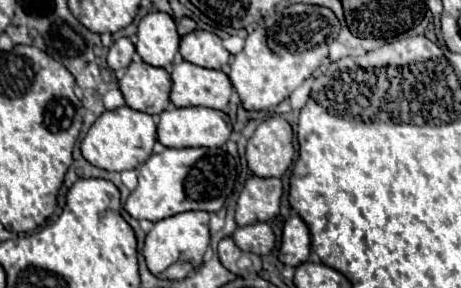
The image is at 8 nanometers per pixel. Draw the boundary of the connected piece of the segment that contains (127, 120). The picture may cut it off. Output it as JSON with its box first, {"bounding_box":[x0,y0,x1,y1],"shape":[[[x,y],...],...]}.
{"bounding_box":[80,105,156,171],"shape":[[[124,105],[114,111],[104,111],[90,127],[80,149],[82,149],[82,155],[100,169],[106,169],[106,171],[136,169],[138,171],[140,165],[152,155],[154,143],[156,143],[156,123],[152,115]]]}

